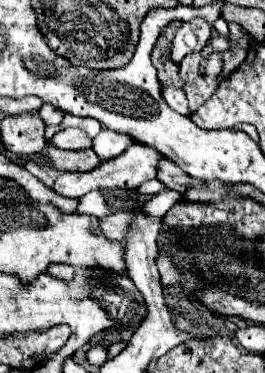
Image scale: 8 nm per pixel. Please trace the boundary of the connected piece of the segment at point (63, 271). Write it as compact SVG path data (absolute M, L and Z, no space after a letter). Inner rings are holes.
M60 264L60 266L48 266L48 274L56 276L60 280L66 280L66 282L70 282L74 278L74 270L70 266L64 266L64 264Z

